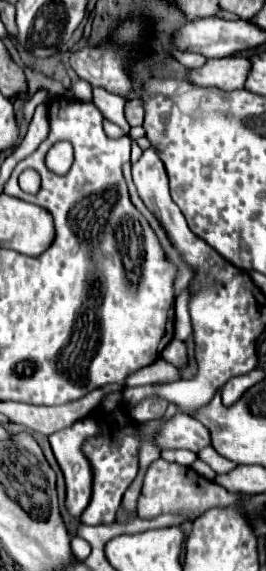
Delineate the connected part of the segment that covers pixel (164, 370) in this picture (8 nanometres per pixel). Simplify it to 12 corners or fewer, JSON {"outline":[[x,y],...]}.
{"outline":[[158,359],[132,373],[130,387],[174,383],[182,379],[174,365]]}

